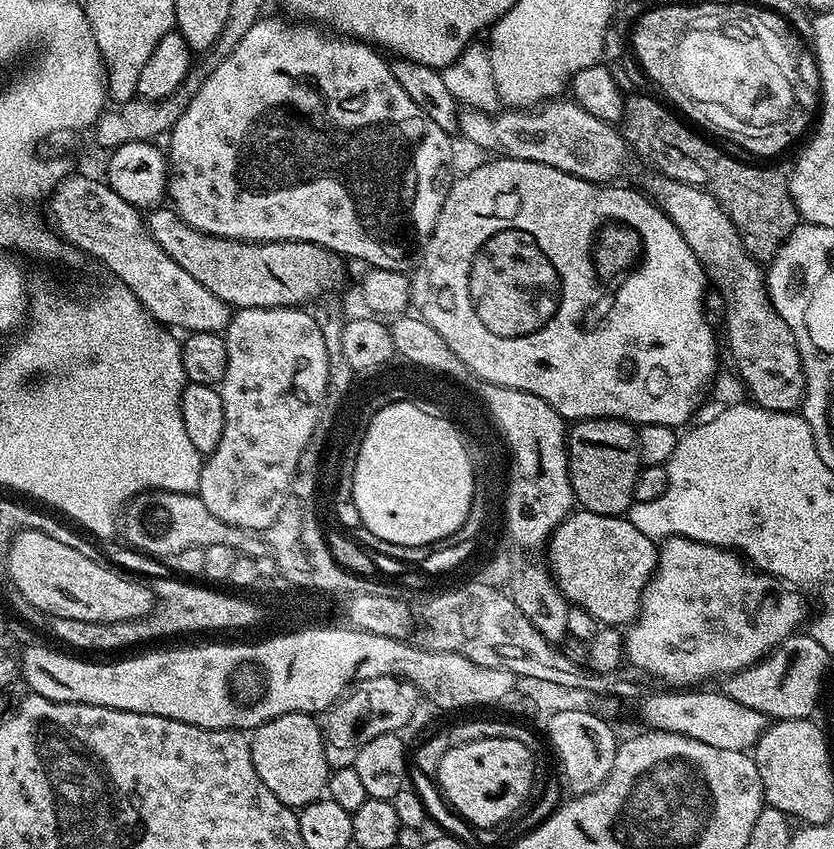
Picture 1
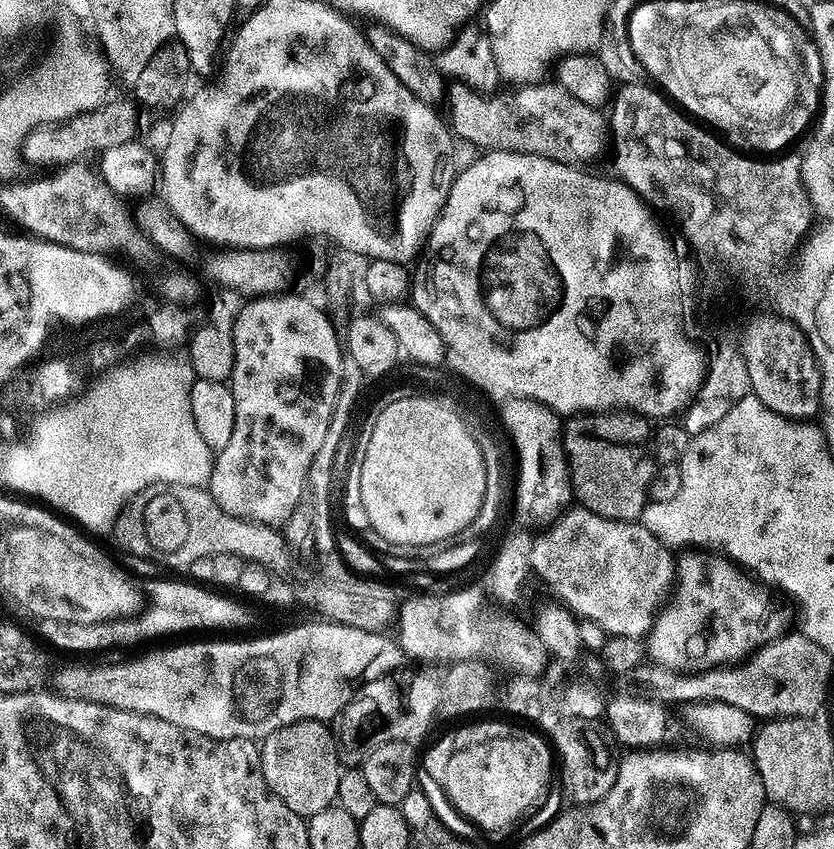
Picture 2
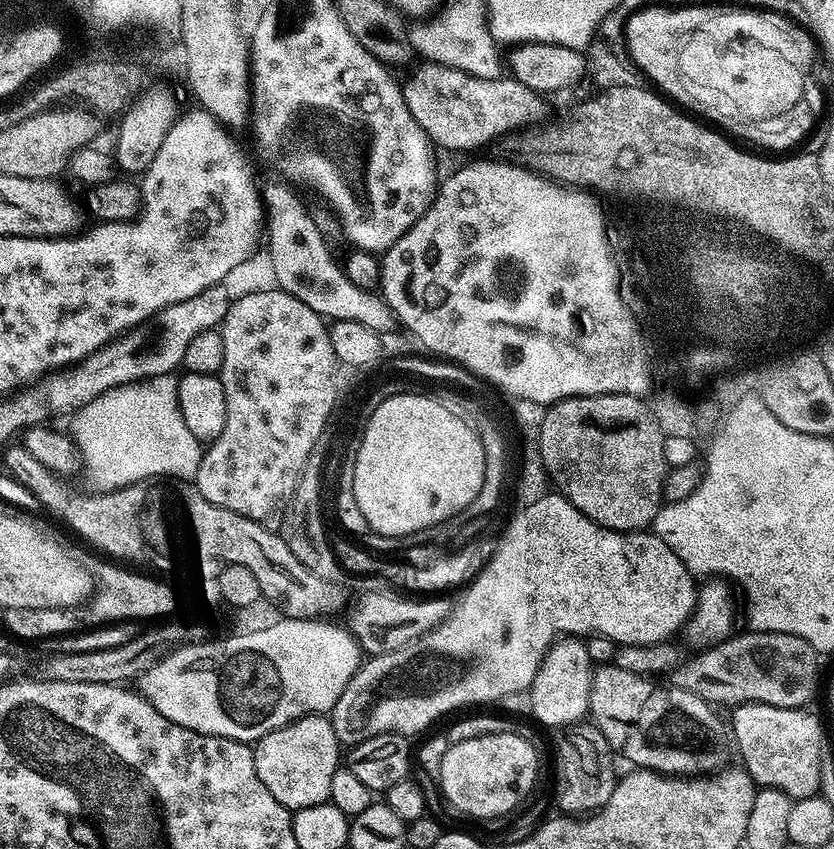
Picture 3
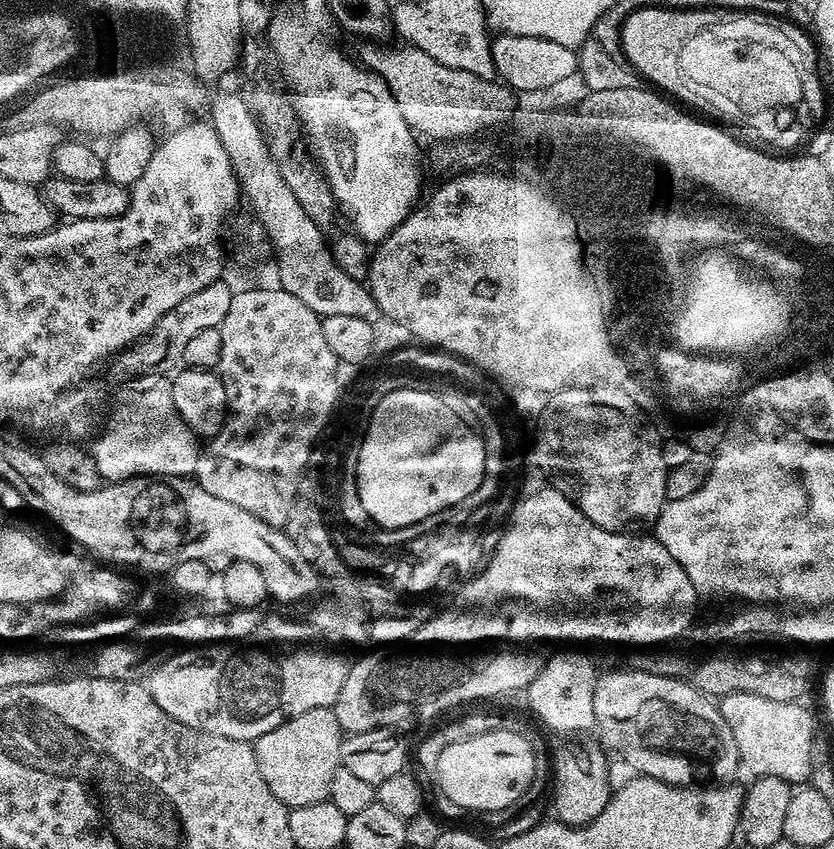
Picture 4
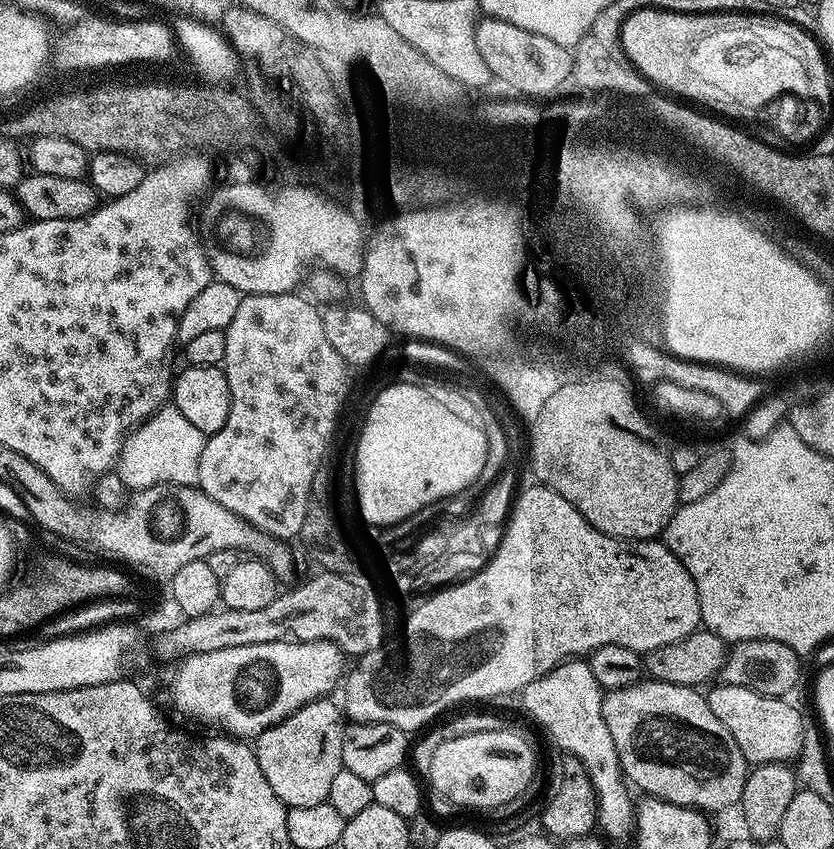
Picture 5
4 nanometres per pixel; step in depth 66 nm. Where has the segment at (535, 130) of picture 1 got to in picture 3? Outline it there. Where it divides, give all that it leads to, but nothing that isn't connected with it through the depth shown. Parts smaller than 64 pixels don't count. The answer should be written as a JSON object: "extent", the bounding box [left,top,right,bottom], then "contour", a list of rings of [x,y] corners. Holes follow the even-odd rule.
{"extent":[402,64,543,152],"contour":[[[441,64],[421,65],[408,81],[403,81],[402,91],[410,114],[414,114],[418,126],[422,126],[437,149],[468,152],[541,123],[543,99],[522,82],[511,78],[478,78]]]}

